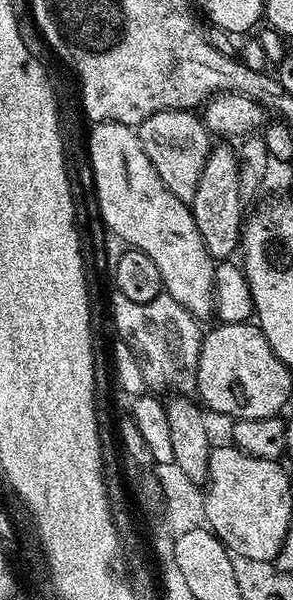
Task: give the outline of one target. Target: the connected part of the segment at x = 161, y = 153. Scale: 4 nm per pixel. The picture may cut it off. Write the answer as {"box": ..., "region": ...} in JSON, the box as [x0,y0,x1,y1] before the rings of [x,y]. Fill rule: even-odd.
{"box":[136,108,212,202],"region":[[[169,108],[152,114],[136,128],[140,146],[144,146],[144,154],[148,154],[164,186],[172,194],[176,194],[176,198],[187,202],[190,202],[196,194],[197,182],[212,149],[211,133],[207,132],[206,125],[201,119],[194,115],[195,113],[190,110]]]}

